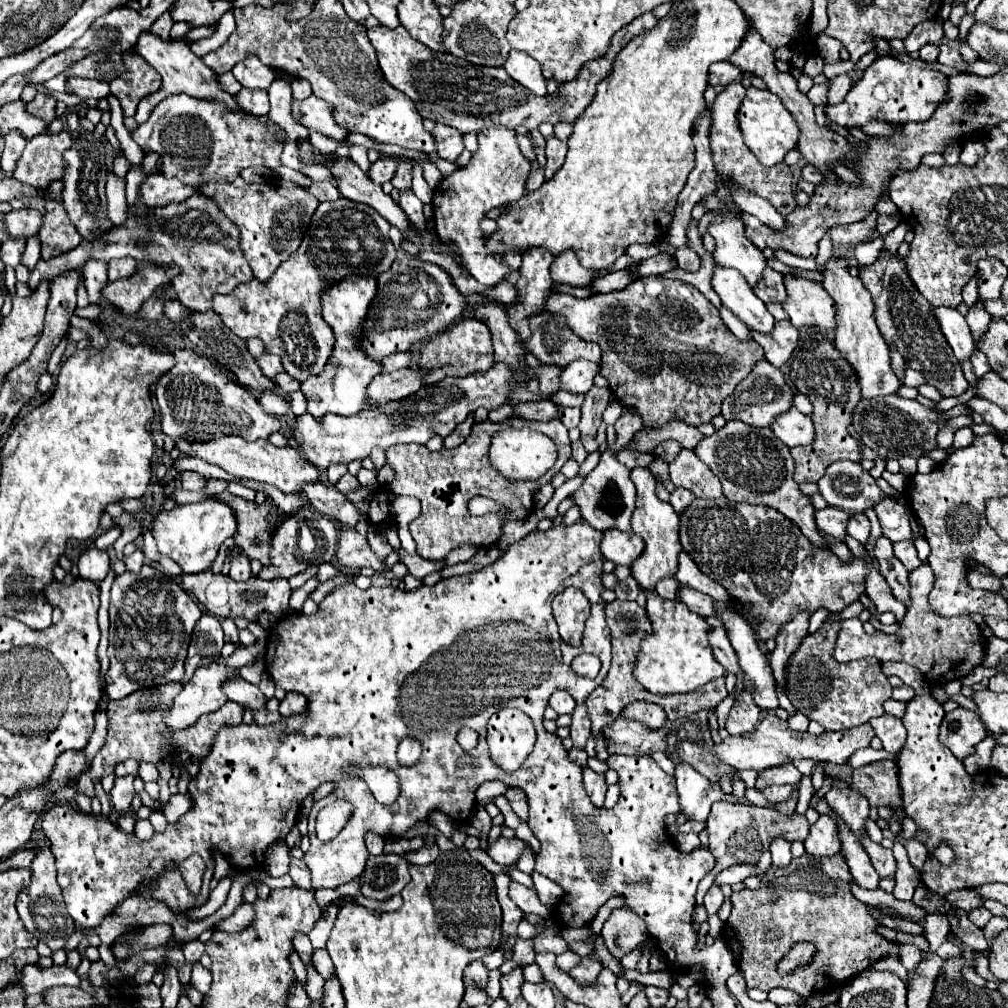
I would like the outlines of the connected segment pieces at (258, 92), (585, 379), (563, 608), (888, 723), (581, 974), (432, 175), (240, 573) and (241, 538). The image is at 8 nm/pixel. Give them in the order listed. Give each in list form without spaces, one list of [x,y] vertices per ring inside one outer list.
[[[241,89],[237,95],[237,103],[245,113],[255,117],[263,117],[269,113],[269,95],[265,89]]]
[[[573,361],[561,371],[561,389],[583,395],[593,385],[593,377],[599,373],[599,363],[587,363],[587,361]]]
[[[567,587],[553,599],[553,617],[559,625],[559,635],[565,643],[577,645],[589,617],[591,603],[577,587]]]
[[[881,715],[881,717],[875,717],[869,721],[875,735],[883,741],[883,749],[889,751],[889,753],[901,753],[901,747],[905,745],[905,737],[907,737],[907,731],[905,727],[901,725],[901,719],[893,717],[893,715]]]
[[[583,957],[581,963],[571,969],[569,973],[579,981],[579,983],[591,983],[591,979],[595,979],[595,975],[599,975],[601,971],[601,963],[597,959],[591,959],[591,957]]]
[[[409,158],[409,161],[413,161],[413,164],[418,163],[423,167],[423,176],[432,189],[435,189],[439,185],[438,183],[442,181],[443,176],[433,162],[422,162],[411,158]]]
[[[239,553],[233,557],[231,561],[231,569],[229,569],[229,577],[235,581],[247,581],[251,577],[251,569],[249,569],[249,559],[247,555]]]
[[[223,491],[221,495],[217,495],[219,501],[223,503],[231,503],[231,507],[235,507],[235,515],[237,515],[237,533],[235,533],[235,543],[241,549],[271,549],[271,511],[279,511],[277,503],[267,497],[261,505],[257,505],[255,501],[247,501],[243,497],[231,495],[229,491]]]

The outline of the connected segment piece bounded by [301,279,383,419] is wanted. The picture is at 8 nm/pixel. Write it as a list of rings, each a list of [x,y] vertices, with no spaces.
[[[357,279],[357,281],[341,281],[335,283],[323,297],[323,319],[335,333],[335,347],[329,355],[325,369],[319,375],[311,375],[311,379],[301,383],[301,391],[307,395],[307,411],[317,419],[325,413],[335,415],[357,415],[367,403],[367,385],[375,375],[383,371],[381,361],[371,359],[361,347],[361,331],[365,325],[365,317],[369,313],[369,305],[377,293],[375,279]]]

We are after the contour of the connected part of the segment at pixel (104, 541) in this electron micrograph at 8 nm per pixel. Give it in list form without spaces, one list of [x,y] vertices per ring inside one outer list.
[[[111,527],[111,531],[107,531],[107,533],[103,533],[103,535],[99,535],[97,539],[95,539],[95,546],[98,549],[105,549],[105,547],[109,547],[109,545],[113,545],[115,543],[115,539],[121,535],[121,527]]]

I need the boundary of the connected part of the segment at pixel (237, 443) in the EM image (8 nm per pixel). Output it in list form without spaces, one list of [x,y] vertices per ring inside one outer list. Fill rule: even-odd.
[[[223,435],[223,437],[215,437],[211,441],[179,439],[175,443],[175,449],[179,449],[181,455],[199,457],[199,459],[203,459],[207,463],[213,463],[213,465],[221,467],[223,471],[227,471],[233,477],[255,479],[255,481],[261,481],[261,483],[275,485],[283,493],[293,493],[293,491],[299,491],[303,483],[319,481],[319,471],[311,463],[307,463],[307,459],[297,449],[293,449],[293,447],[275,447],[265,439],[247,441],[247,439],[239,437],[239,435]]]

